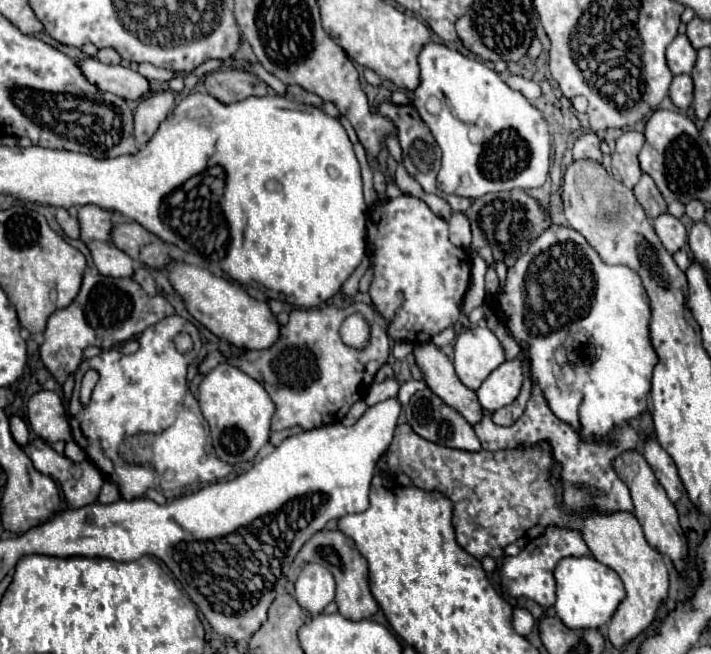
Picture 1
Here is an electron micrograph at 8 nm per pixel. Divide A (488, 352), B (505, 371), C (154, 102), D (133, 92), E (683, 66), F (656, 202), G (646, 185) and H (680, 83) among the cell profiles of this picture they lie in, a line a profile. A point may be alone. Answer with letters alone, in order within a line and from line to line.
A
B
C
D
E
F G
H

